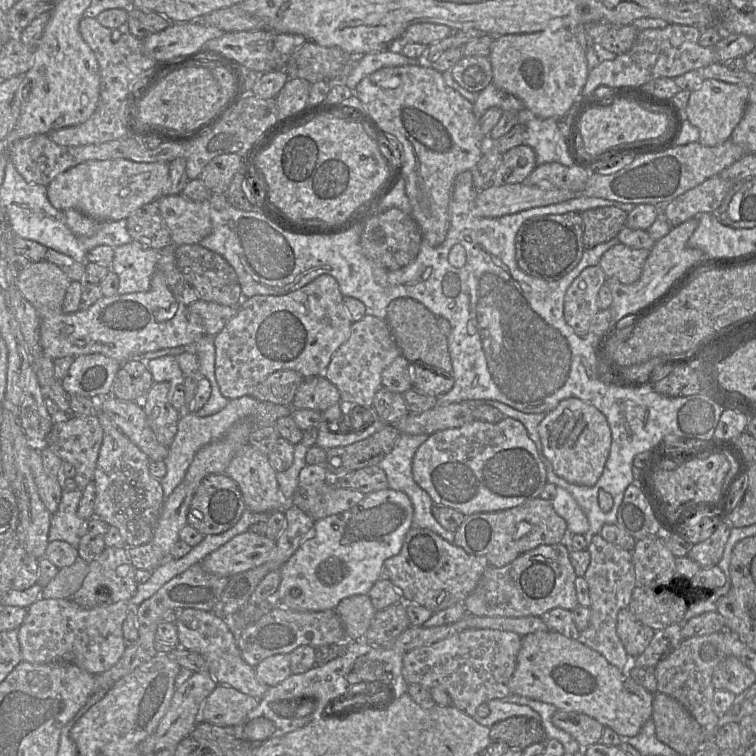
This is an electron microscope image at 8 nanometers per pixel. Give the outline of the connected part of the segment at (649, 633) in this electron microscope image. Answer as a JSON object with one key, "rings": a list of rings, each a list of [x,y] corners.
{"rings":[[[624,608],[617,615],[617,634],[631,658],[636,658],[648,647],[655,631],[638,621],[629,608]]]}

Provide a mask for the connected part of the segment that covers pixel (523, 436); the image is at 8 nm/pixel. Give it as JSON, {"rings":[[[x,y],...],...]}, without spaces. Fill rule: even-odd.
{"rings":[[[509,417],[497,423],[474,420],[461,427],[429,435],[413,457],[412,474],[416,483],[429,494],[434,504],[456,509],[465,516],[521,505],[539,497],[547,483],[546,469],[539,458],[535,443],[528,436],[524,425]]]}

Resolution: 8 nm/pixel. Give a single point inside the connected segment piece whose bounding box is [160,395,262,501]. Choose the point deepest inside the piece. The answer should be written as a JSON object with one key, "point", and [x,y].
{"point":[194,432]}

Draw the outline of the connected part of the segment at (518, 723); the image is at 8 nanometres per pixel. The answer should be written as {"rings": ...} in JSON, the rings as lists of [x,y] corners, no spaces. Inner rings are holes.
{"rings":[[[527,716],[510,717],[492,725],[490,738],[503,740],[509,747],[520,750],[547,740],[542,722]]]}

